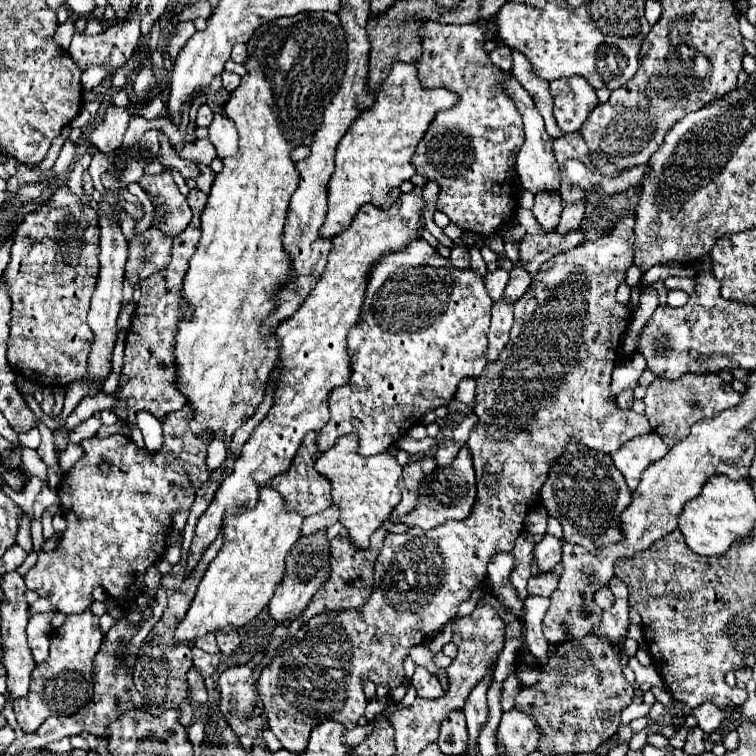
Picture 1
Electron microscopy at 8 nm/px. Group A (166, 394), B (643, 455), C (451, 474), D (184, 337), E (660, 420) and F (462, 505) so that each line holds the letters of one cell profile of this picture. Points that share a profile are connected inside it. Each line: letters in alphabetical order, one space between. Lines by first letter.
A
B
C F
D
E

